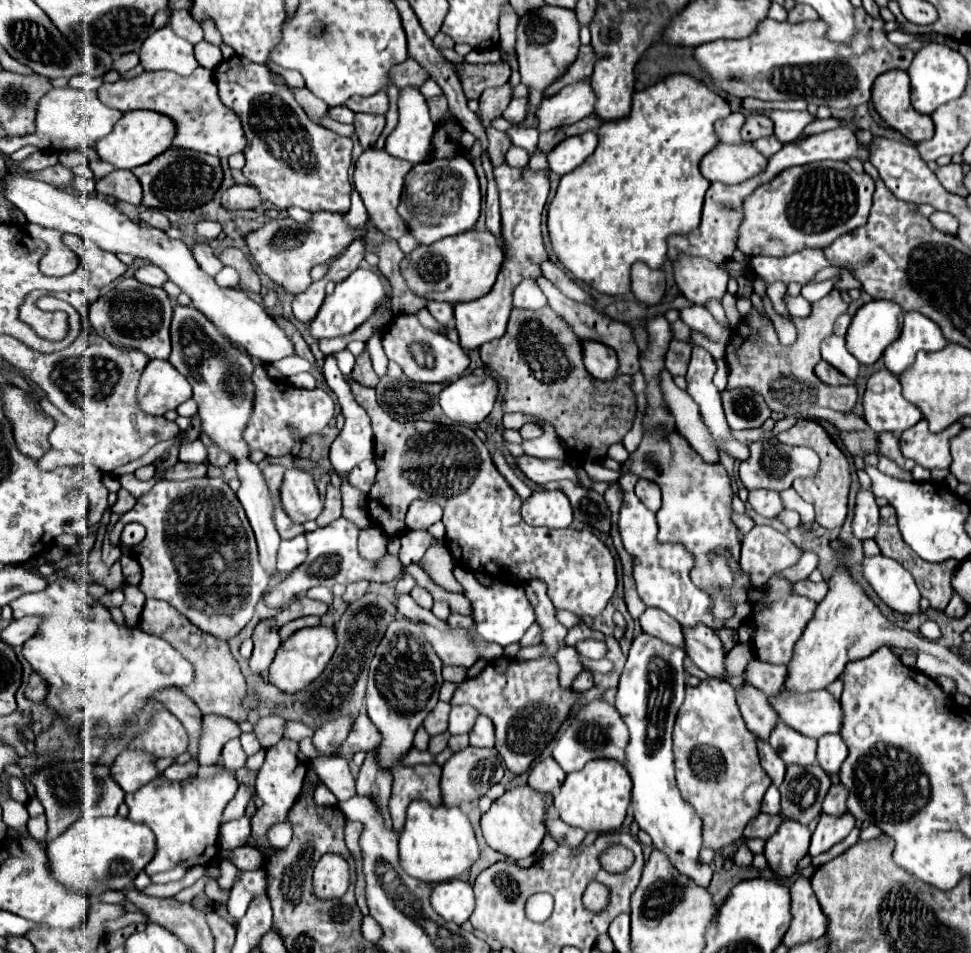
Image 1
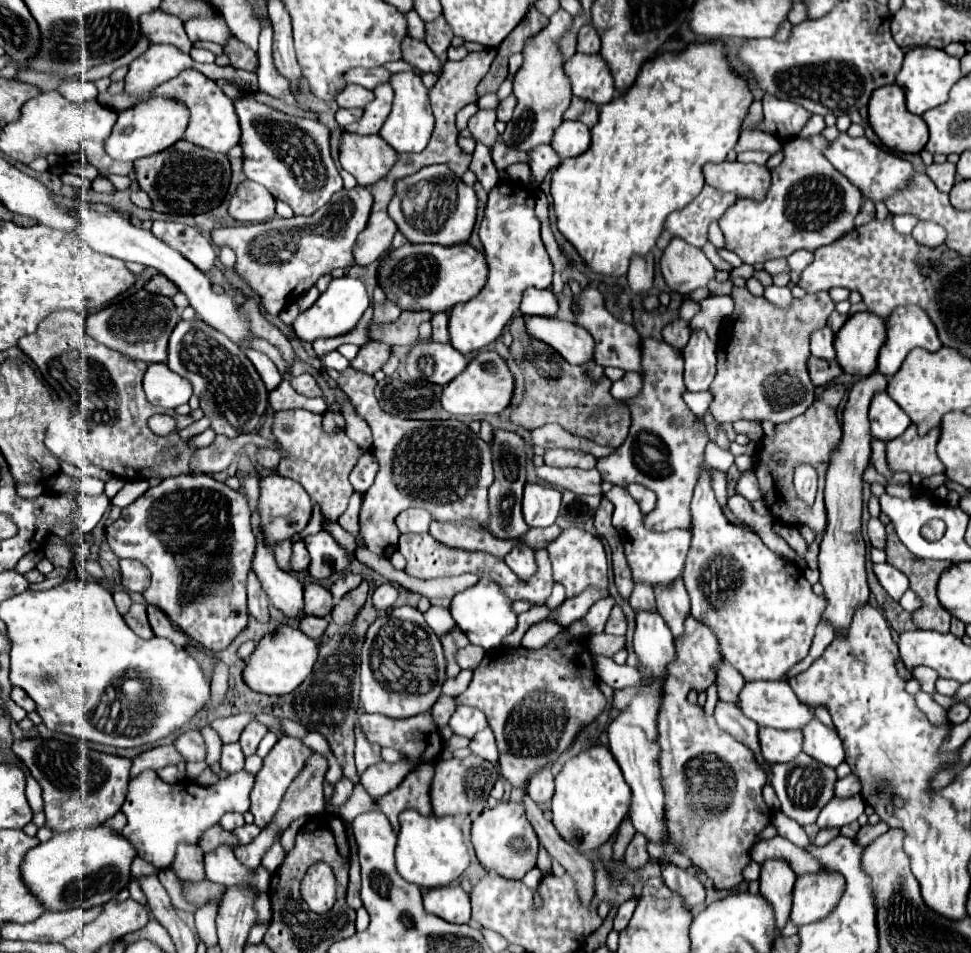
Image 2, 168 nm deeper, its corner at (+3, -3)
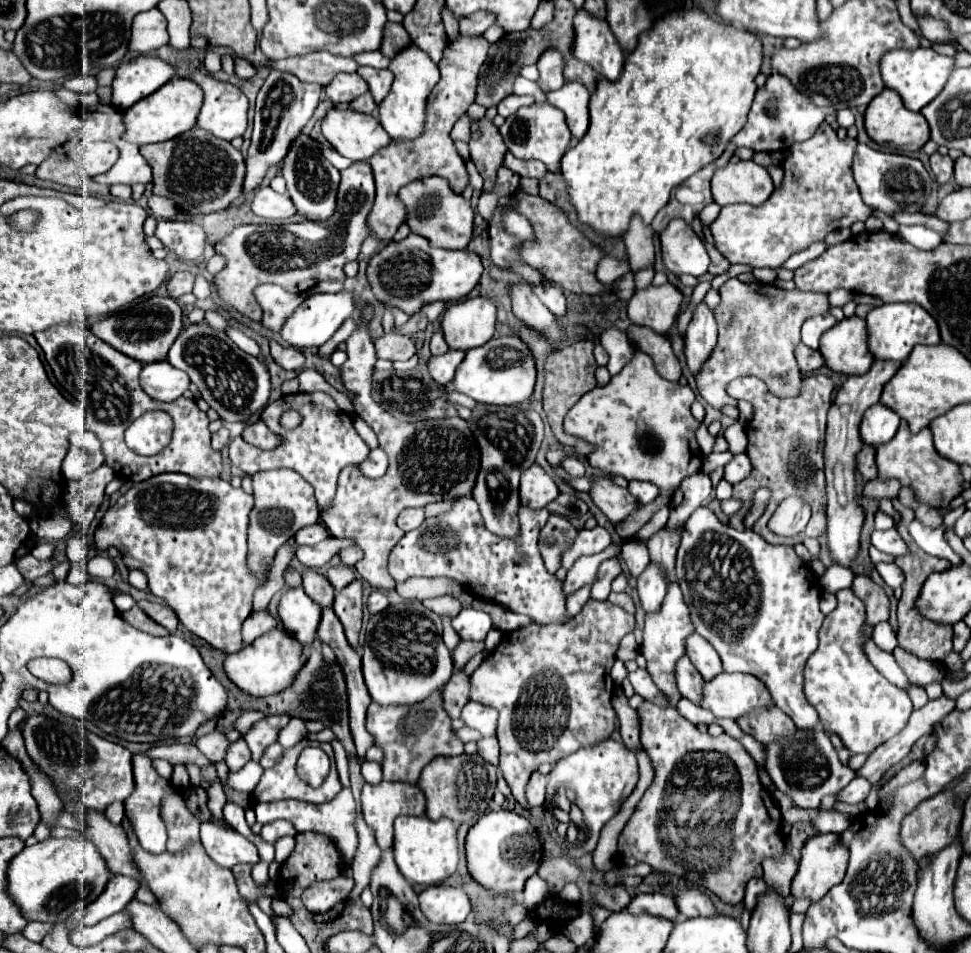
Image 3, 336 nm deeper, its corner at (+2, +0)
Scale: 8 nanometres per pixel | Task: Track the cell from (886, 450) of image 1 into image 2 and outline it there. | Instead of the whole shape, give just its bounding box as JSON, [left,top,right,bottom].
[871,440,895,480]

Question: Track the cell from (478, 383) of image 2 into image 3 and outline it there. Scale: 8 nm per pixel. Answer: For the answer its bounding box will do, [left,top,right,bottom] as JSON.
[454,335,536,405]

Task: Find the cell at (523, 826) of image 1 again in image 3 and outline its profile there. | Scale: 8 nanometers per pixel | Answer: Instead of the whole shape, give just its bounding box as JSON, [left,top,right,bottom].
[466,811,542,895]

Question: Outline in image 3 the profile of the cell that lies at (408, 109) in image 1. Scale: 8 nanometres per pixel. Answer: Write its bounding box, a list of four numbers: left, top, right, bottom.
[378,43,440,139]

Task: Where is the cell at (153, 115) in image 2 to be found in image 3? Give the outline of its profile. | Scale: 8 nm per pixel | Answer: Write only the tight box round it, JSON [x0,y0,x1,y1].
[124,77,202,145]

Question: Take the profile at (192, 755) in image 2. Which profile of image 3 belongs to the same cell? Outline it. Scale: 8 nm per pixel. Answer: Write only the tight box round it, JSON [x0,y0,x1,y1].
[196,731,230,763]

